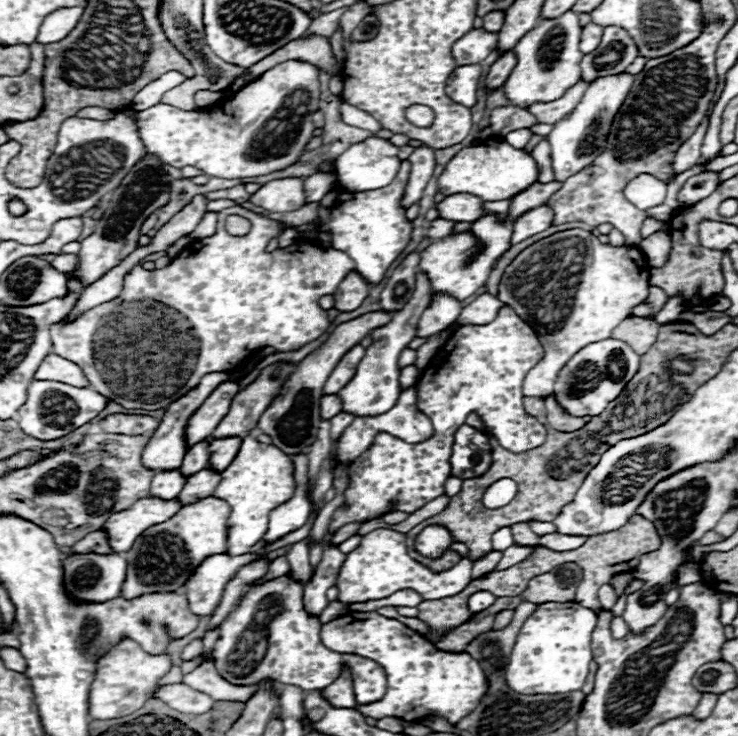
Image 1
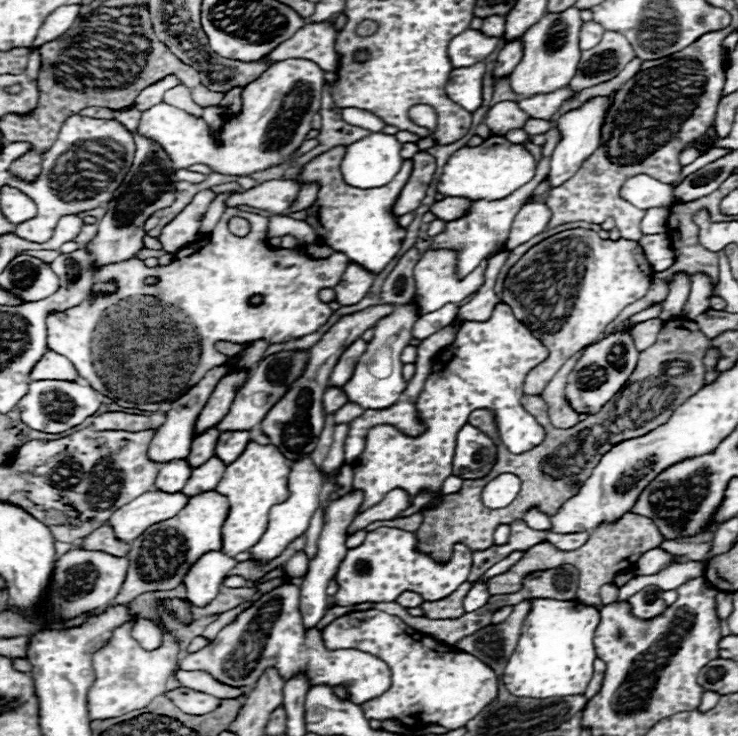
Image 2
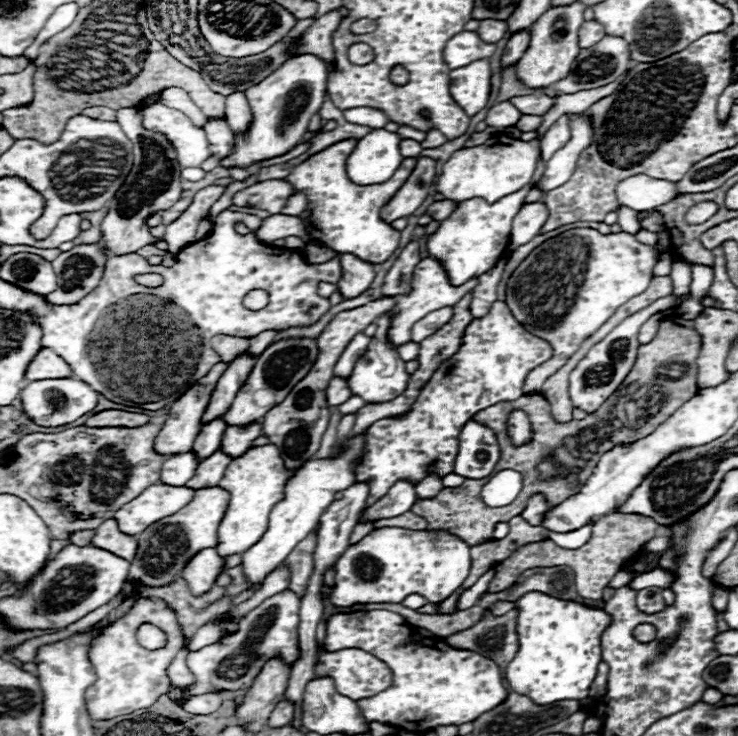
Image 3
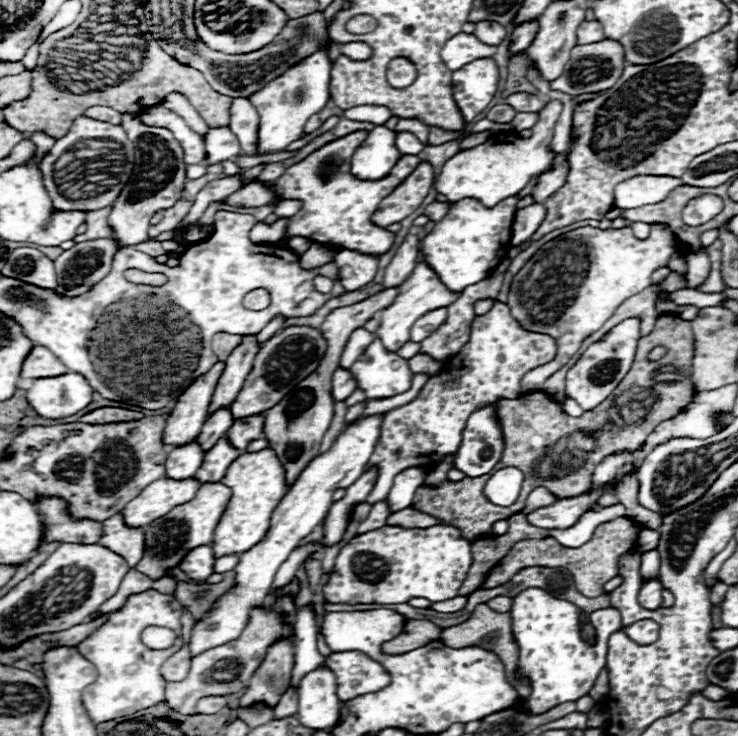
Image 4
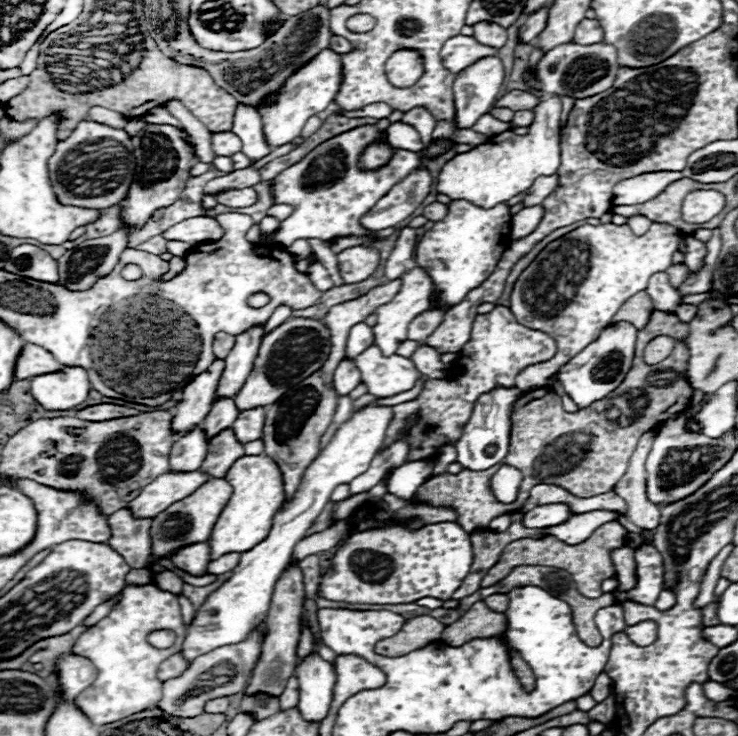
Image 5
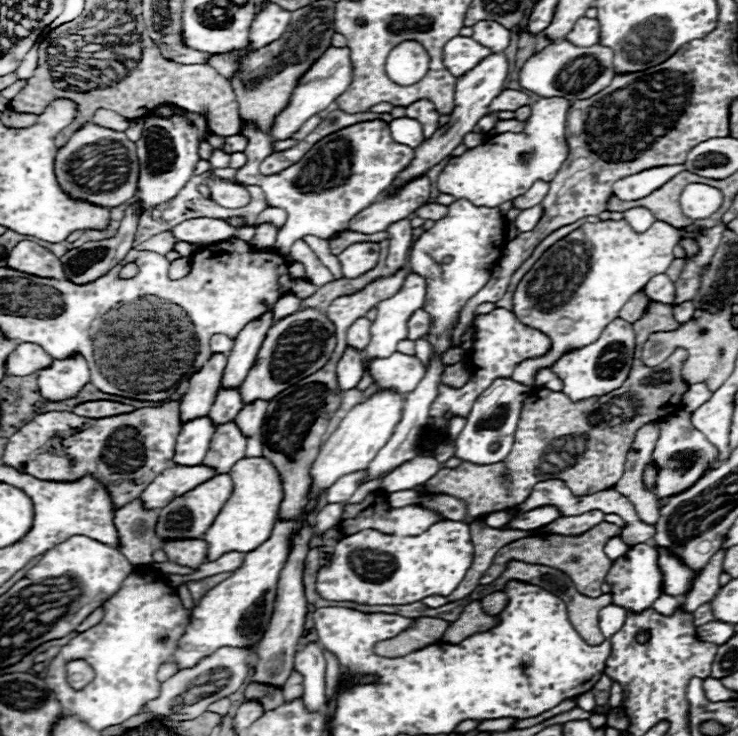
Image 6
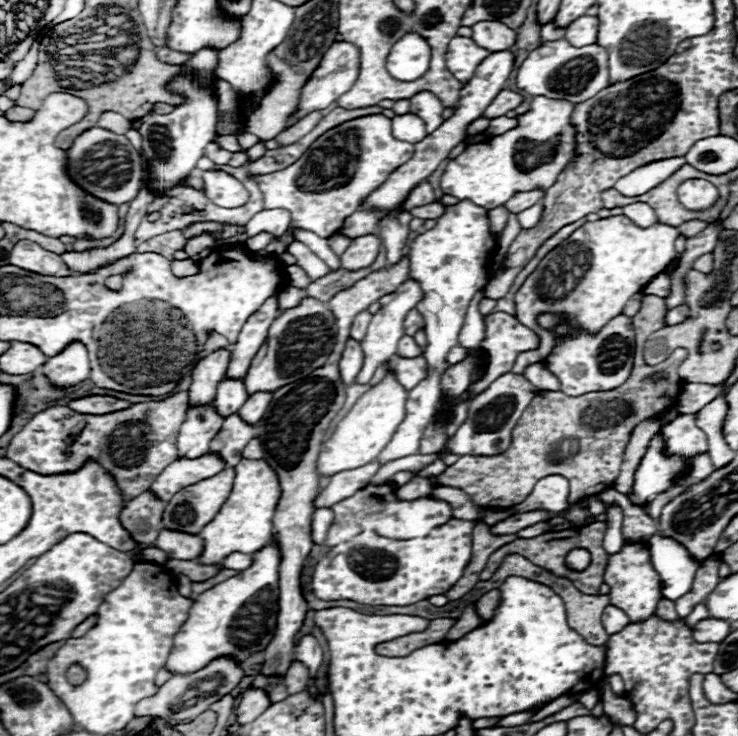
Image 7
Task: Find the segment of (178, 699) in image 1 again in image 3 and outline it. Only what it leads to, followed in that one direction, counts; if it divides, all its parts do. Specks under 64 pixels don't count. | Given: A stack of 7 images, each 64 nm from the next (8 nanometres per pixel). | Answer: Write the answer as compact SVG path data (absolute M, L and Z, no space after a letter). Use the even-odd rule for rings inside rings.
M202 694L202 696L194 696L186 702L184 710L190 714L212 714L222 706L224 698L218 694Z

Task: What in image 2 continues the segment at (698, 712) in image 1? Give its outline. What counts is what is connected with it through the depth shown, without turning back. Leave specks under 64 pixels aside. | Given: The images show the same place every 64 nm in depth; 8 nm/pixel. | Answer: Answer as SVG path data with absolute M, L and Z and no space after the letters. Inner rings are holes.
M704 692L704 696L702 696L702 702L700 702L698 710L700 710L700 712L706 712L706 710L710 710L710 708L714 708L714 706L718 704L718 700L720 700L720 694L718 694L718 692Z

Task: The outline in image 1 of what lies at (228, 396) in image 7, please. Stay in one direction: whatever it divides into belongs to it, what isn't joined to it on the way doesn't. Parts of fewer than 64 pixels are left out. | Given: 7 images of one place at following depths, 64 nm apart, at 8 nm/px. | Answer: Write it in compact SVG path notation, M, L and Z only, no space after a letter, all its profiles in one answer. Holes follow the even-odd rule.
M212 438L210 440L202 440L202 444L194 444L194 448L190 448L184 456L184 462L180 466L182 474L184 476L192 476L194 472L202 470L208 466L208 460L210 460L210 452L208 452L208 446L210 446Z

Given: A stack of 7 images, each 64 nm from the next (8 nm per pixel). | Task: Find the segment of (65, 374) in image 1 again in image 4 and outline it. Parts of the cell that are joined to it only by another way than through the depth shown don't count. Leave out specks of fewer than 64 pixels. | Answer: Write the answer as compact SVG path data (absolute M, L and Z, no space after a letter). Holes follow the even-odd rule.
M34 346L30 356L22 362L20 378L46 378L46 376L60 376L68 372L68 368L48 350L42 346Z

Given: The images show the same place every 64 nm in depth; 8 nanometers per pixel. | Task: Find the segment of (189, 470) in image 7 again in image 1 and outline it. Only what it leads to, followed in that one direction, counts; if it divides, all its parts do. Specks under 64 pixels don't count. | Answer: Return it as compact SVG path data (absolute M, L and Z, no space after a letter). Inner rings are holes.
M146 496L134 502L130 508L116 512L106 520L104 528L108 532L110 544L114 552L126 552L132 548L134 540L150 526L162 524L170 520L182 508L180 500L162 500L154 496Z

